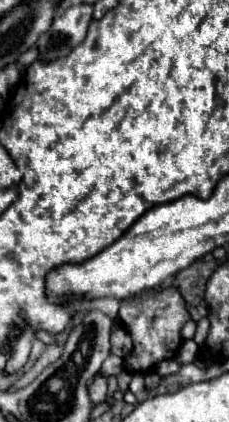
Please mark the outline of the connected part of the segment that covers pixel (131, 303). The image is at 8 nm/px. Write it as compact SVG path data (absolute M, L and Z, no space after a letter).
M166 287L166 289L146 295L144 299L142 297L122 299L118 319L120 319L122 327L130 333L132 345L134 345L130 357L124 359L126 371L150 373L150 371L154 371L152 367L156 367L160 361L174 359L178 355L178 349L182 345L180 329L184 327L186 321L190 321L190 313L186 309L186 301L182 299L180 291L176 287Z

